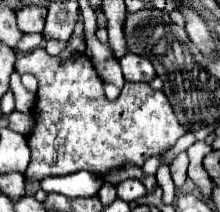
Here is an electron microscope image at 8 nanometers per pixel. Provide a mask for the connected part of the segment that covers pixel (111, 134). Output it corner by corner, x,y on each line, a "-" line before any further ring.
42,47
20,55
16,61
16,71
30,73
38,79
38,93
32,117
36,121
32,133
28,135
28,147
32,151
32,159
26,171
26,177
32,181
40,181
48,175
70,175
80,169
104,177
112,169
120,169
122,165
142,165
148,157
160,155
170,149
182,135
186,135
186,127
182,127
164,95
164,91
156,91
150,83
126,83
118,99
110,101
104,95
104,83
98,77
92,61
86,55
76,55
72,59
50,57

